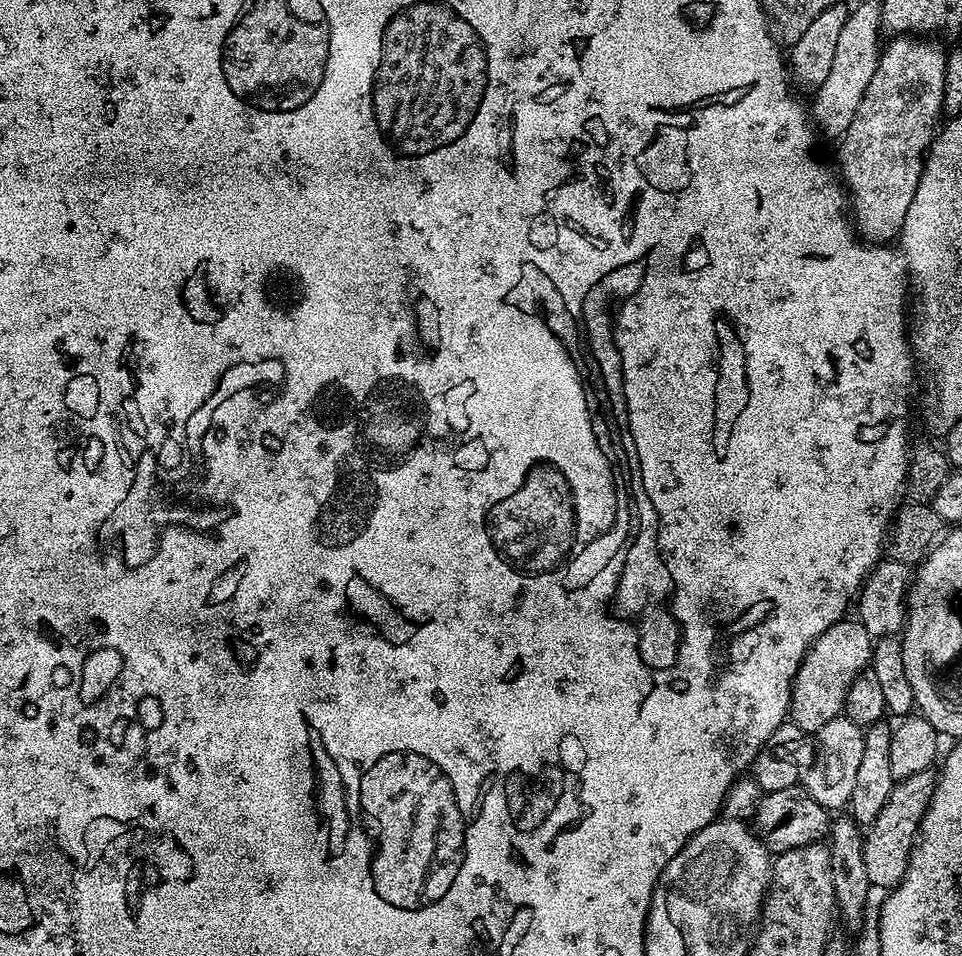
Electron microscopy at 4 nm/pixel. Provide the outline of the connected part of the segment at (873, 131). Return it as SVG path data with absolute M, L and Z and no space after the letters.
M904 34L892 38L888 45L886 43L883 45L879 53L877 70L874 71L870 84L862 94L854 120L838 140L840 145L838 176L850 197L850 216L857 233L870 244L883 245L899 237L900 227L904 225L906 218L906 210L910 210L910 202L914 202L914 190L918 190L918 182L924 173L928 149L931 148L938 132L938 125L941 123L940 112L945 111L946 52L924 40L927 39L913 38Z

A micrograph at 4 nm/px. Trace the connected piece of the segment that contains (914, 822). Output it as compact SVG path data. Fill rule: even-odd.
M932 768L922 770L905 780L897 780L892 793L881 806L874 822L863 833L862 859L866 864L866 878L873 889L891 890L902 882L908 869L908 857L916 843L916 833L930 806L930 798L936 789L937 773Z

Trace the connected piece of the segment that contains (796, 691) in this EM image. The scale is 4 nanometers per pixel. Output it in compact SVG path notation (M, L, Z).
M845 618L827 628L808 647L792 683L790 709L790 719L806 734L819 732L826 722L830 722L830 718L843 713L853 682L871 665L873 645L874 638L860 625L859 619Z

